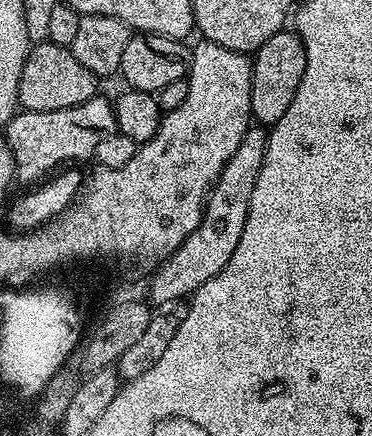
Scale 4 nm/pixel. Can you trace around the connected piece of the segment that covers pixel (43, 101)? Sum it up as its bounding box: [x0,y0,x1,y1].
[18,42,98,114]

